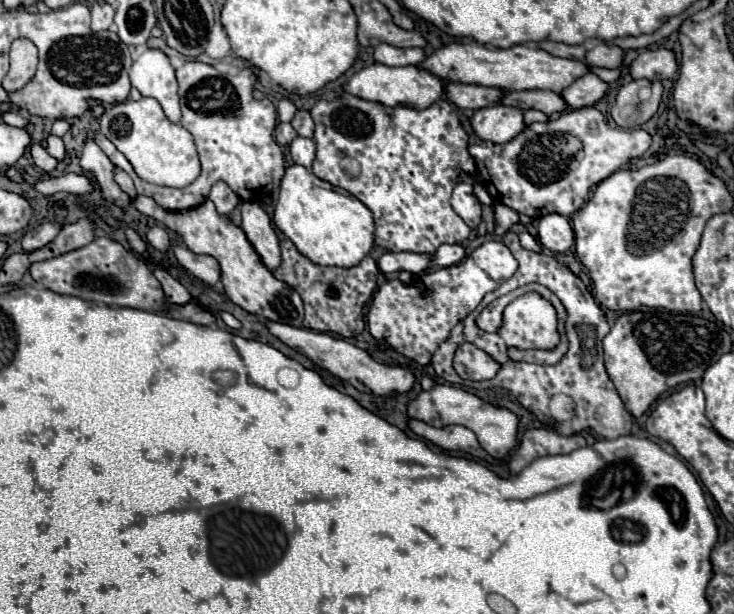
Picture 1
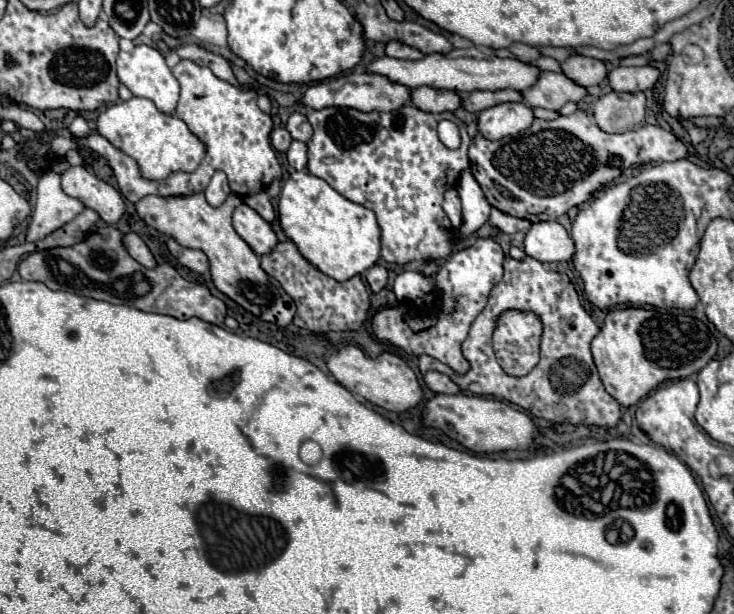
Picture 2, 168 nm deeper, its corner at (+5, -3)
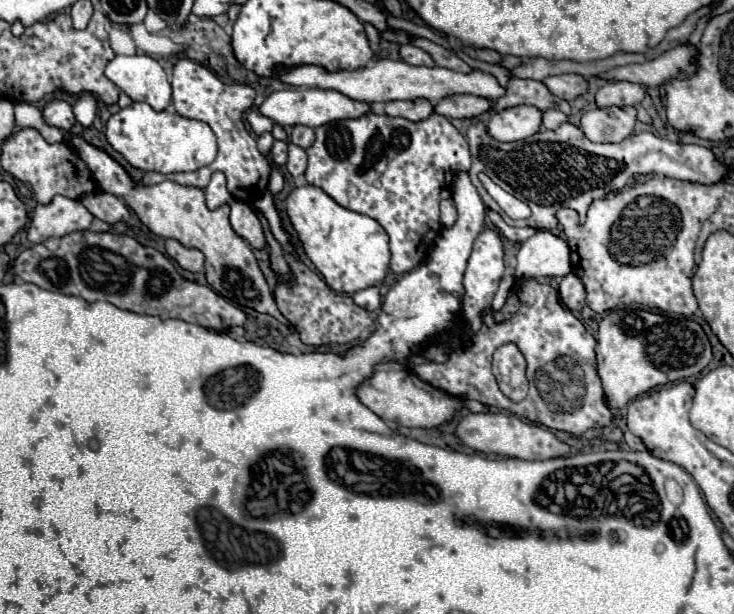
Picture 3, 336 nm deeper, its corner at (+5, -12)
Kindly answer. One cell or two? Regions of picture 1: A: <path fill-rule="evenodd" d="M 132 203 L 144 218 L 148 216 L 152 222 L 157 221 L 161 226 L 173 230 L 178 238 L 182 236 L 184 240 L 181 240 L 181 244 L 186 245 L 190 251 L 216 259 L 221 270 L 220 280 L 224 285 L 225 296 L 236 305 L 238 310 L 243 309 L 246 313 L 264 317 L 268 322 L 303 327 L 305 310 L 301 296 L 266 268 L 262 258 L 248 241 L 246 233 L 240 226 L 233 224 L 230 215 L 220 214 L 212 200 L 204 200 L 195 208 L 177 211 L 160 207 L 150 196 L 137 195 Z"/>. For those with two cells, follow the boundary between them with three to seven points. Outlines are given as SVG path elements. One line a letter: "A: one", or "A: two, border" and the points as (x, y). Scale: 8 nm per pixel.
A: one

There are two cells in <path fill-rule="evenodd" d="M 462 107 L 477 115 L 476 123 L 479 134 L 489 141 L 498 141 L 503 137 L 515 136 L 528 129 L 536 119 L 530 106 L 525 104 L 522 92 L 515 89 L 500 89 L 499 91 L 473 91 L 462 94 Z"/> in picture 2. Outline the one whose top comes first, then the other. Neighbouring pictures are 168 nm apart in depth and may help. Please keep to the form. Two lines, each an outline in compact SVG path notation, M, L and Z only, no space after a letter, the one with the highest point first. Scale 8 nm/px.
M500 89L499 91L473 91L462 94L462 107L477 115L480 111L495 107L500 103L524 102L522 92L515 89Z
M525 102L500 103L480 111L476 117L479 134L489 141L515 136L528 129L536 119Z

